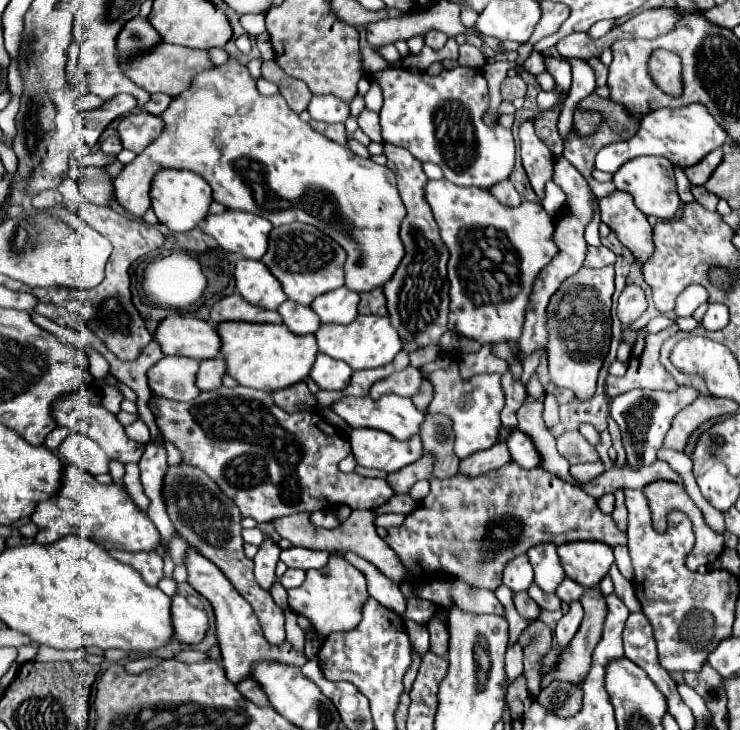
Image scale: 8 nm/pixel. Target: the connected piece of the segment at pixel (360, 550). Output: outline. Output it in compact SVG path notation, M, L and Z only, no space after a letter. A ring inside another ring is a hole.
M352 510L348 522L344 522L342 526L338 528L332 528L332 530L320 530L320 528L314 528L308 520L310 514L292 514L292 516L282 516L282 518L276 518L272 520L276 532L290 540L292 546L300 546L300 548L308 548L308 550L326 550L326 552L354 552L362 558L366 558L368 562L376 564L384 574L388 574L392 580L400 582L400 578L406 574L404 566L400 566L398 562L398 556L394 554L394 550L388 548L388 544L376 534L376 528L374 528L374 512L372 510Z

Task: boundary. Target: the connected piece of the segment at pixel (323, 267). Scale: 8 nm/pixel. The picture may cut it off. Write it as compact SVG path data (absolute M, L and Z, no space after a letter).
M292 222L272 228L268 250L262 256L262 262L268 264L268 270L280 280L284 294L290 300L310 306L316 296L344 286L344 258L344 250L318 228L302 222Z

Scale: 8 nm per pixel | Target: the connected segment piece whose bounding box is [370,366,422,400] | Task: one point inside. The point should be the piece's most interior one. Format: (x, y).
(406, 383)

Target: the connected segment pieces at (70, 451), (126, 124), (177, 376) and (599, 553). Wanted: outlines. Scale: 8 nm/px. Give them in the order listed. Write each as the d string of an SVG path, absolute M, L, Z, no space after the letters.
M70 434L58 448L58 454L64 456L68 464L76 464L88 470L92 476L108 472L108 456L104 450L84 434Z
M142 110L138 114L130 114L122 118L118 126L118 136L124 148L140 154L148 144L152 144L160 136L162 128L164 128L164 120L160 116Z
M164 356L148 370L150 390L172 400L192 400L200 394L196 388L198 362L192 358Z
M572 542L558 546L558 556L566 576L584 588L596 588L614 564L612 548L596 542Z

